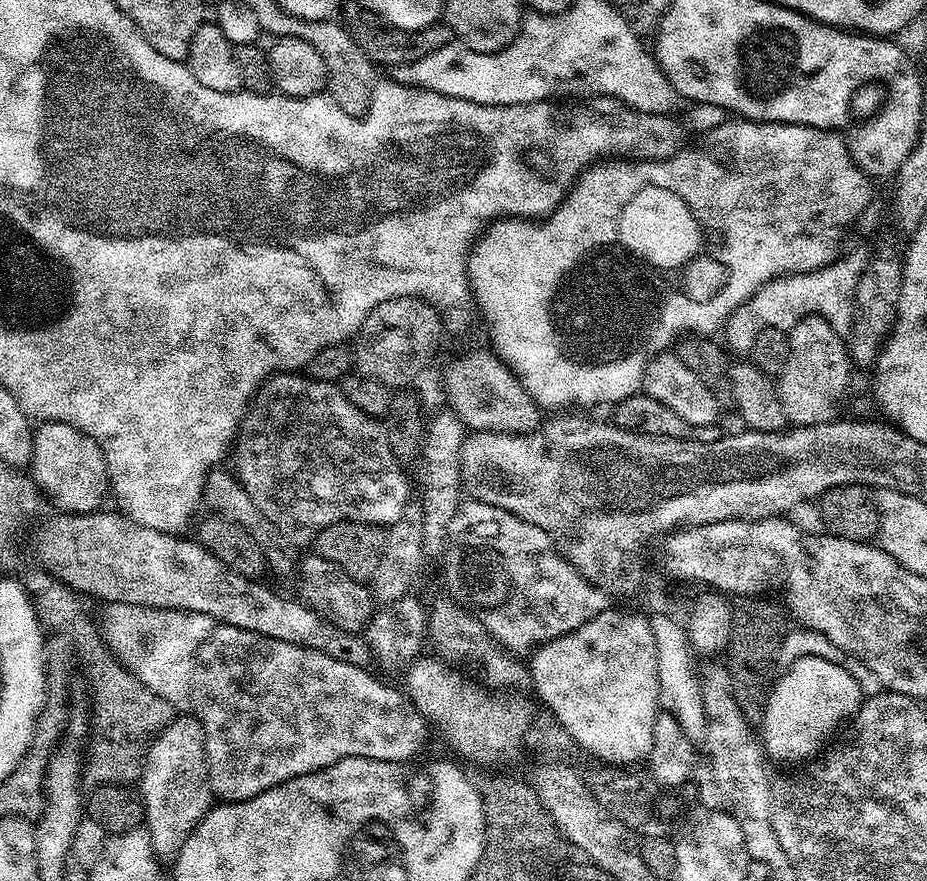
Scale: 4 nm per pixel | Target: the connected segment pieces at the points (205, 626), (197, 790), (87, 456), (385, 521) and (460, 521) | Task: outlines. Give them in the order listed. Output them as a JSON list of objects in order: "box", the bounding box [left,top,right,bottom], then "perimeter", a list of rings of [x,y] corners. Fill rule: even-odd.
[{"box":[98,603,218,710],"perimeter":[[[105,603],[103,608],[104,617],[98,620],[98,627],[110,652],[154,694],[170,702],[170,706],[175,710],[187,709],[192,702],[192,679],[196,655],[202,642],[206,642],[206,638],[210,638],[212,631],[218,627],[216,621],[211,620],[209,616],[175,612],[173,608],[147,608],[133,604],[109,603]]]},{"box":[138,714,214,861],"perimeter":[[[180,714],[152,741],[144,756],[144,770],[138,781],[138,791],[141,800],[144,801],[146,827],[156,855],[161,861],[175,861],[176,856],[182,850],[182,842],[186,842],[194,826],[198,826],[198,822],[202,822],[202,818],[207,816],[209,808],[213,807],[214,797],[208,781],[205,742],[206,734],[202,730],[202,722],[198,722],[196,715]]]},{"box":[30,422,110,514],"perimeter":[[[62,422],[41,423],[32,437],[32,458],[30,475],[35,480],[41,493],[49,501],[57,504],[64,514],[73,512],[94,512],[110,492],[106,462],[102,458],[102,450],[94,438],[82,434],[69,424]]]},{"box":[234,371,410,545],"perimeter":[[[299,371],[278,372],[275,376],[269,376],[260,386],[259,392],[252,397],[251,404],[248,405],[248,412],[240,421],[240,430],[234,441],[234,456],[236,452],[235,473],[238,475],[240,487],[254,498],[254,506],[266,514],[266,518],[271,522],[277,532],[284,537],[289,545],[308,544],[315,541],[316,536],[326,526],[337,524],[343,520],[353,520],[363,524],[379,524],[387,526],[398,522],[404,518],[404,511],[410,507],[408,500],[408,476],[404,473],[405,465],[396,459],[396,455],[390,450],[388,445],[388,434],[385,425],[377,417],[368,416],[362,410],[358,410],[354,403],[343,393],[341,385],[336,382],[322,382],[314,380],[307,374]]]},{"box":[442,498,610,654],"perimeter":[[[468,498],[458,506],[448,527],[448,547],[442,553],[447,593],[454,597],[511,654],[531,653],[548,640],[570,634],[610,607],[610,596],[591,584],[556,549],[544,531],[498,506]]]}]

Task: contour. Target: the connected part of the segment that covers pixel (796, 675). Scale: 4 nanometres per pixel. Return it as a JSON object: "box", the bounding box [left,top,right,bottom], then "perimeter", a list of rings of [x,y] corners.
{"box":[762,656,862,762],"perimeter":[[[807,656],[798,658],[793,664],[787,665],[783,669],[784,673],[781,676],[779,673],[775,677],[764,707],[762,725],[762,731],[764,731],[764,736],[762,732],[762,747],[771,759],[772,756],[776,760],[800,760],[799,762],[813,759],[837,735],[835,732],[839,730],[840,723],[842,723],[842,728],[845,722],[851,721],[852,717],[856,715],[862,703],[860,684],[844,667],[843,663],[835,664],[826,658]]]}

